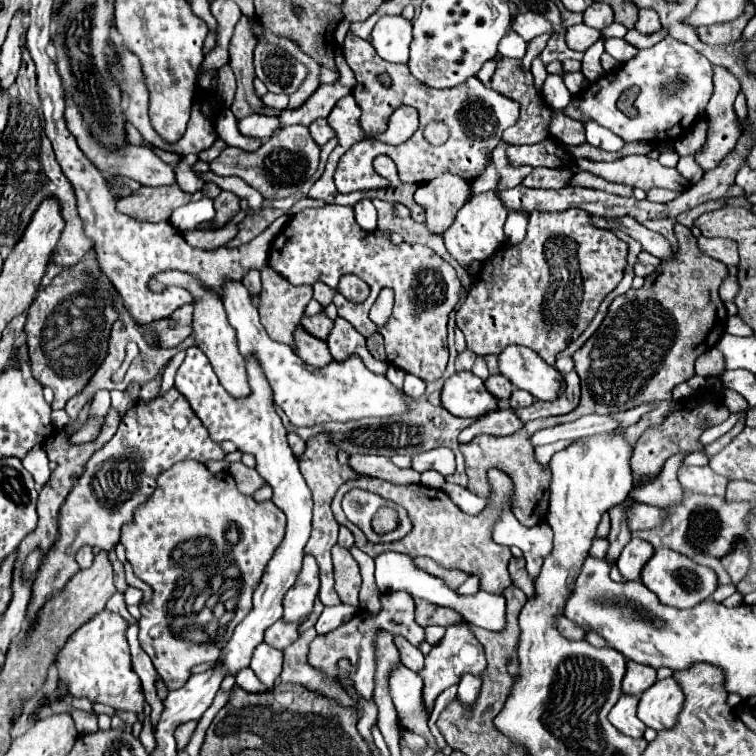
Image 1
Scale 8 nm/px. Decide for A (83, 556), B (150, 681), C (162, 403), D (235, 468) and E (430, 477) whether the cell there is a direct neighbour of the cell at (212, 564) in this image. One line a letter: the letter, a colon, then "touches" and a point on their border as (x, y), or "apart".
A: apart
B: touches (146, 651)
C: touches (154, 491)
D: touches (236, 485)
E: apart

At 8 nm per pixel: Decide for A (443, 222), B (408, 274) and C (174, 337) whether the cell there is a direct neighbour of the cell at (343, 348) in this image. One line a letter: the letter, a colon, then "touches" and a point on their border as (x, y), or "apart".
A: apart
B: touches (352, 326)
C: apart

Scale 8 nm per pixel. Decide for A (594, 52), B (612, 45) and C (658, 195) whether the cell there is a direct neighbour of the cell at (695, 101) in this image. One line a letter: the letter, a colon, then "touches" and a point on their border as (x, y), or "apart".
A: touches (598, 78)
B: touches (630, 58)
C: apart

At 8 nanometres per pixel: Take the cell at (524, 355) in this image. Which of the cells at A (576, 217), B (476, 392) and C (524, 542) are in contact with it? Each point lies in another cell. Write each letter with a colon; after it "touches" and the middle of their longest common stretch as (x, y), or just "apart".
A: touches (530, 349)
B: apart
C: apart

